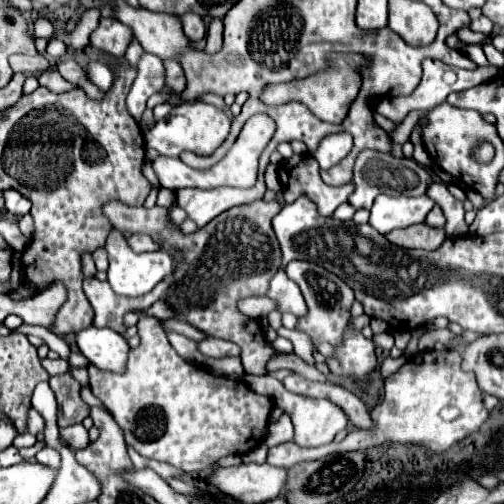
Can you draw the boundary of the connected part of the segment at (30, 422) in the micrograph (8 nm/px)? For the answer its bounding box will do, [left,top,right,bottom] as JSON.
[25,409,45,435]

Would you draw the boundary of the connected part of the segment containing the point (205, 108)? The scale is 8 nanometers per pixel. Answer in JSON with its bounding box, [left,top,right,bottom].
[145,101,231,157]

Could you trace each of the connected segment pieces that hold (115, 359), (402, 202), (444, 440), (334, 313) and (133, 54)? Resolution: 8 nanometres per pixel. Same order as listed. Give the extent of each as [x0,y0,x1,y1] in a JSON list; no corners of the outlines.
[[77,325,129,373],[369,195,433,233],[265,351,489,469],[285,261,355,353],[125,39,143,67]]

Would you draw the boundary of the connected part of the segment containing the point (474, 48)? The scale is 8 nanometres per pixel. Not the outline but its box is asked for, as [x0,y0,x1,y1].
[463,45,489,65]

